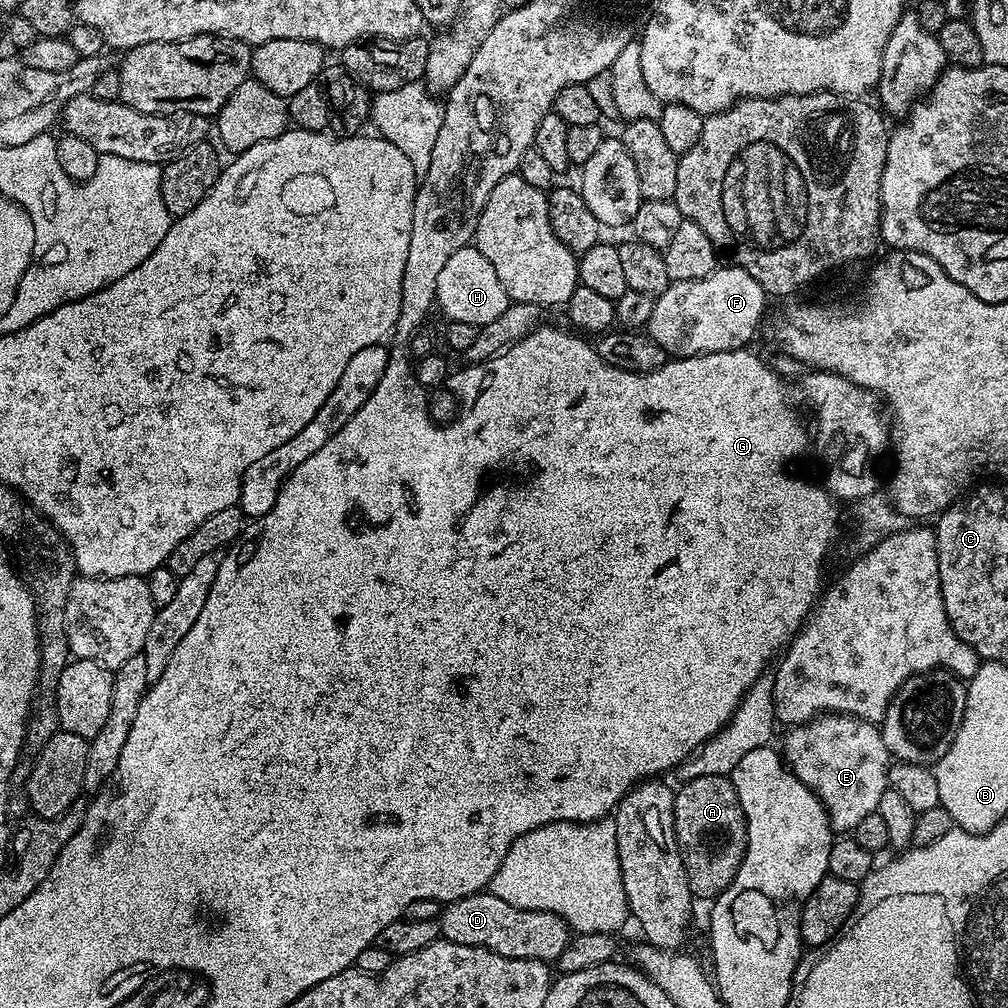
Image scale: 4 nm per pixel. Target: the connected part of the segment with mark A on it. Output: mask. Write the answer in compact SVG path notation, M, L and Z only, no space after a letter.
M703 776L685 780L675 793L674 826L676 841L680 847L680 857L688 871L688 885L693 897L715 898L725 892L738 874L738 866L744 861L744 851L748 849L748 823L744 820L742 806L738 802L736 788L728 776Z

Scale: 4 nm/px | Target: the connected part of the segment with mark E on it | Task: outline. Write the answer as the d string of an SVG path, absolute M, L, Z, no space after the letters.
M821 714L807 724L797 724L789 727L784 736L782 755L789 770L800 781L815 792L816 797L828 812L828 823L840 834L851 833L870 814L876 810L878 802L882 802L882 794L888 786L888 765L890 757L880 728L859 720L857 716L842 716L839 714Z

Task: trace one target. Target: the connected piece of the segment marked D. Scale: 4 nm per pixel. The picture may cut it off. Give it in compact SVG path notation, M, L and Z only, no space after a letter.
M490 890L475 892L466 898L445 903L438 917L443 939L475 948L488 948L506 958L555 962L566 950L570 939L568 923L552 912L535 912L510 906Z

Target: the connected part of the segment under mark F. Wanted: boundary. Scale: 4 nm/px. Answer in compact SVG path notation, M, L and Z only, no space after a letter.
M735 266L717 267L706 278L693 280L674 280L669 283L667 290L655 297L654 314L650 314L650 322L646 325L647 335L651 336L669 357L701 356L711 352L739 352L747 349L748 344L756 336L760 328L760 319L764 316L764 288L746 270Z

